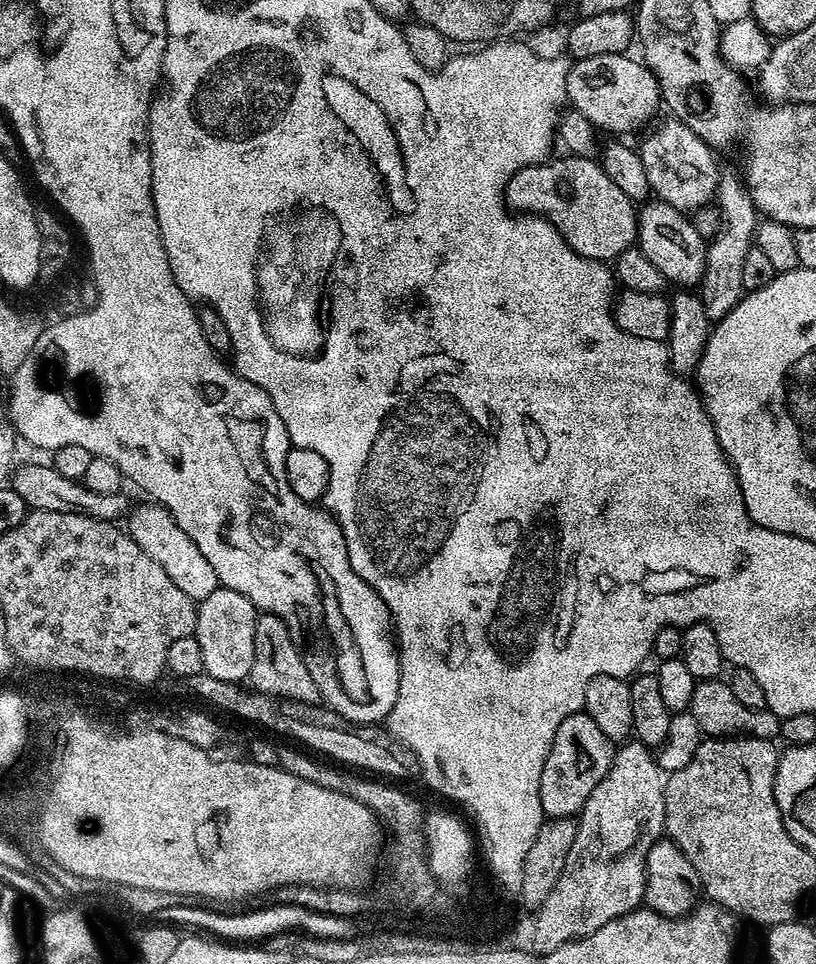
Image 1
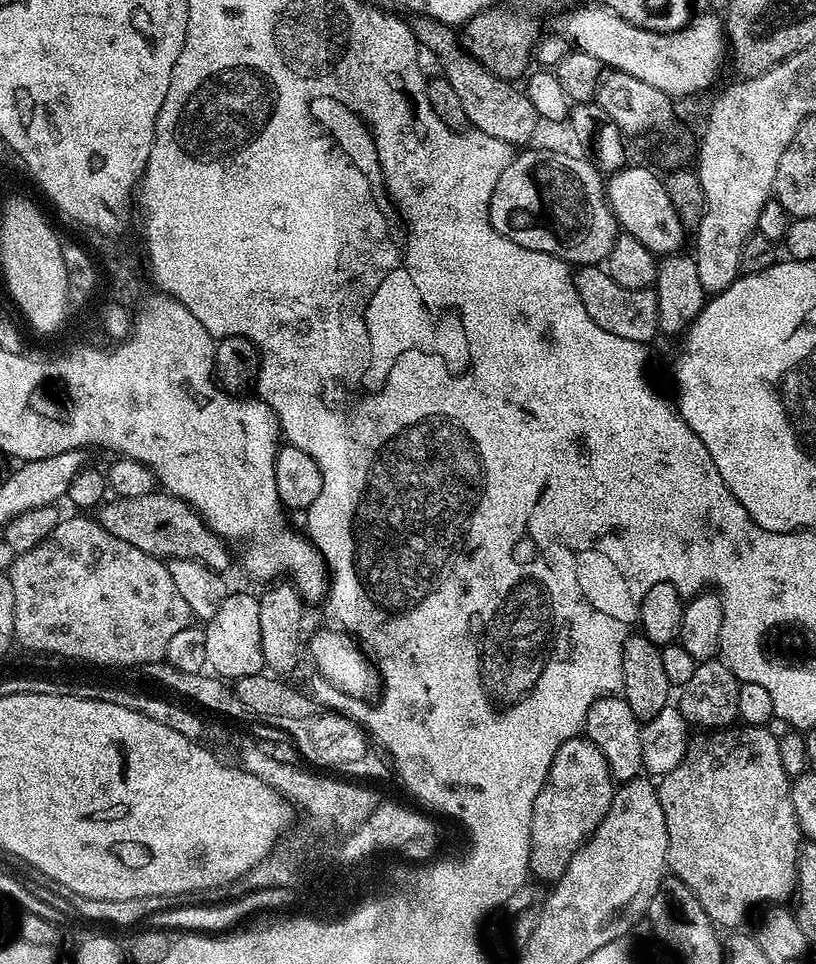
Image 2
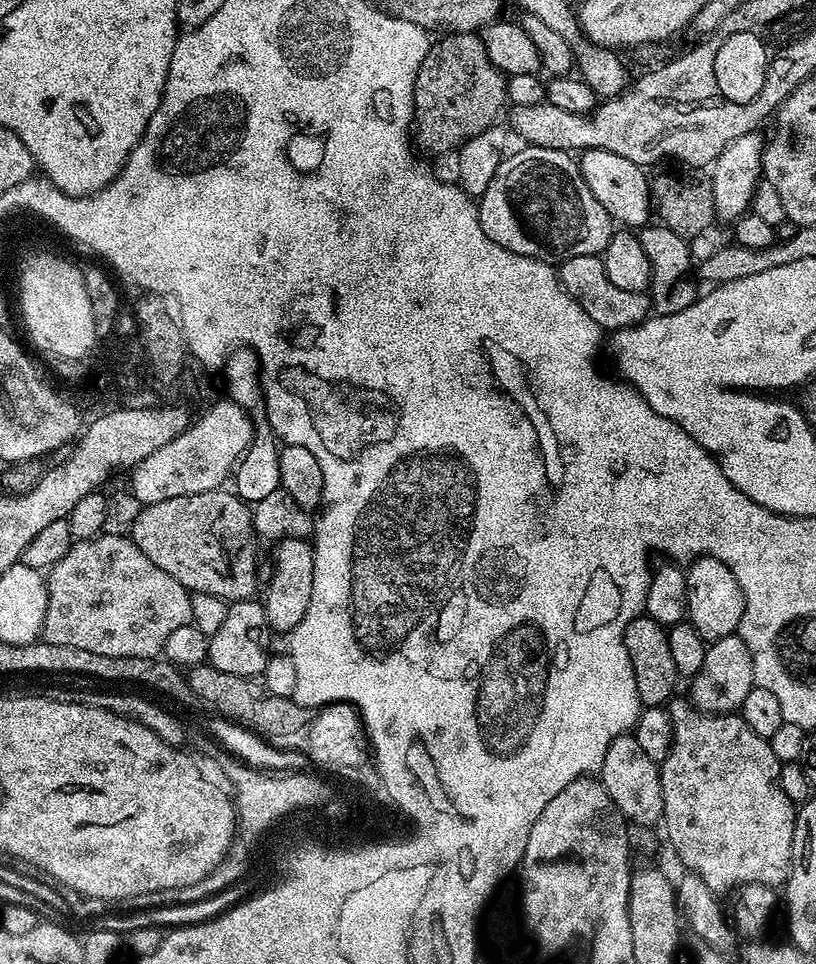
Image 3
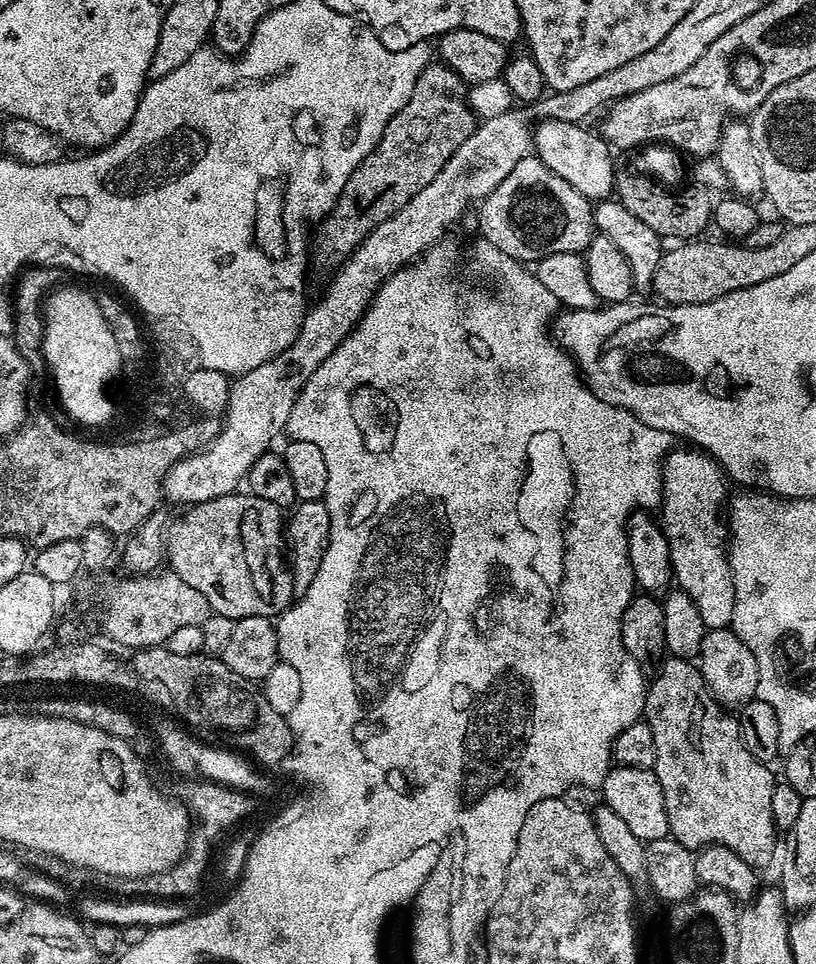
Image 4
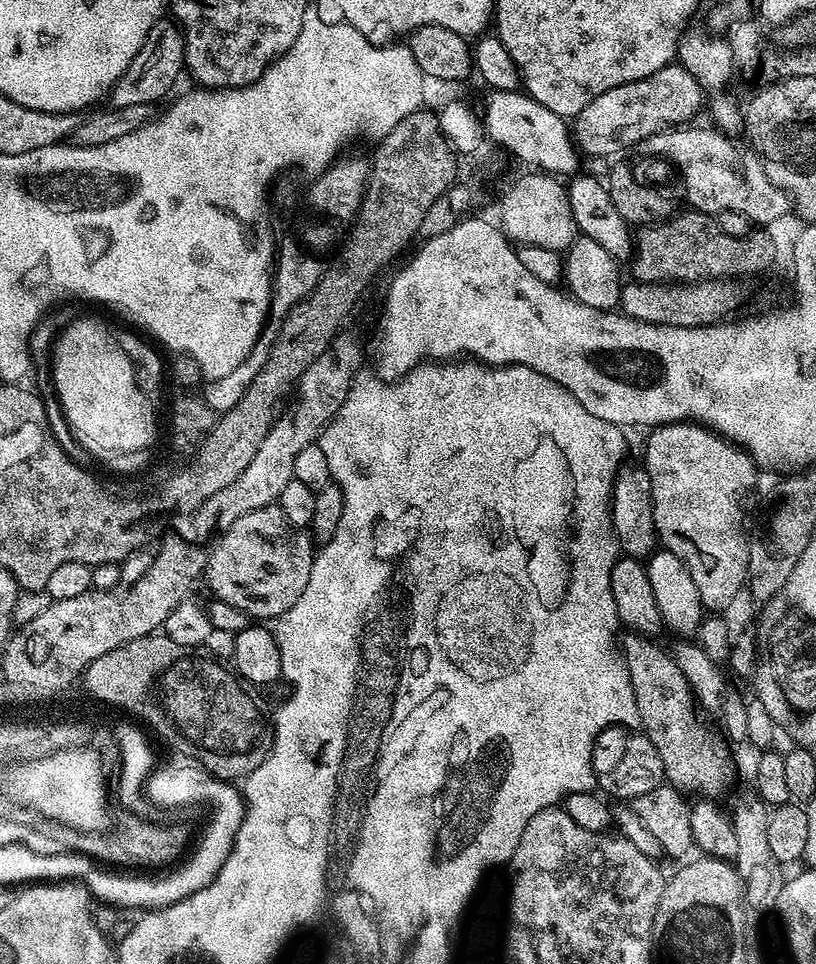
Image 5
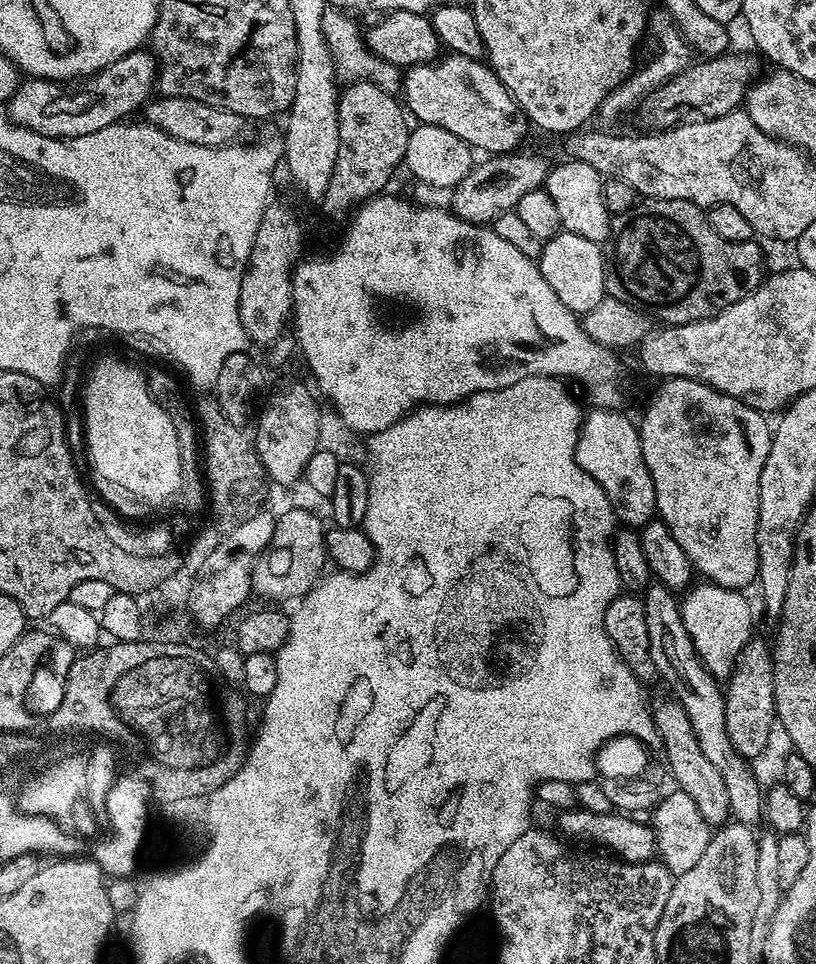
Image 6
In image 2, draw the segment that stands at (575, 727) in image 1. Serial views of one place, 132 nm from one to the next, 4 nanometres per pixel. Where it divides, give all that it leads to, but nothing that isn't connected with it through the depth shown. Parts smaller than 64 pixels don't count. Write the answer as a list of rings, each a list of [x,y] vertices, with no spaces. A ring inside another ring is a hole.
[[[583,735],[562,742],[558,754],[554,754],[554,762],[548,771],[548,783],[542,786],[538,798],[534,798],[534,810],[530,822],[532,853],[528,859],[528,867],[537,881],[557,882],[562,878],[575,852],[587,843],[604,815],[610,810],[613,793],[614,781],[606,766],[606,758],[602,758],[602,750],[598,750],[598,746],[594,746],[594,742],[590,742]]]

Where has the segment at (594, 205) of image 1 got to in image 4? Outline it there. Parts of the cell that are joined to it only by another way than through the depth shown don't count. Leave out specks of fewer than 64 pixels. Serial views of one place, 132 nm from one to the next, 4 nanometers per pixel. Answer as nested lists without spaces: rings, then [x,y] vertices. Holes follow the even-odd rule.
[[[533,154],[522,158],[496,189],[479,205],[480,232],[488,239],[487,243],[502,254],[521,262],[535,262],[550,254],[583,253],[596,232],[596,218],[593,201],[587,200],[581,192],[574,190],[566,178],[558,178],[550,166],[546,166],[540,157]]]

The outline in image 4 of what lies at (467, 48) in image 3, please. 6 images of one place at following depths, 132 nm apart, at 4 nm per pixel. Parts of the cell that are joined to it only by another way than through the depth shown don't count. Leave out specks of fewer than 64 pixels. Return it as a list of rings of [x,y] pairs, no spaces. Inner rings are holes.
[[[442,62],[426,65],[418,82],[412,85],[410,98],[390,118],[382,138],[350,174],[338,202],[319,225],[320,233],[314,236],[315,263],[317,260],[327,270],[343,264],[379,224],[398,214],[422,186],[434,182],[454,150],[476,131],[477,123],[478,117],[466,99],[462,77]]]

